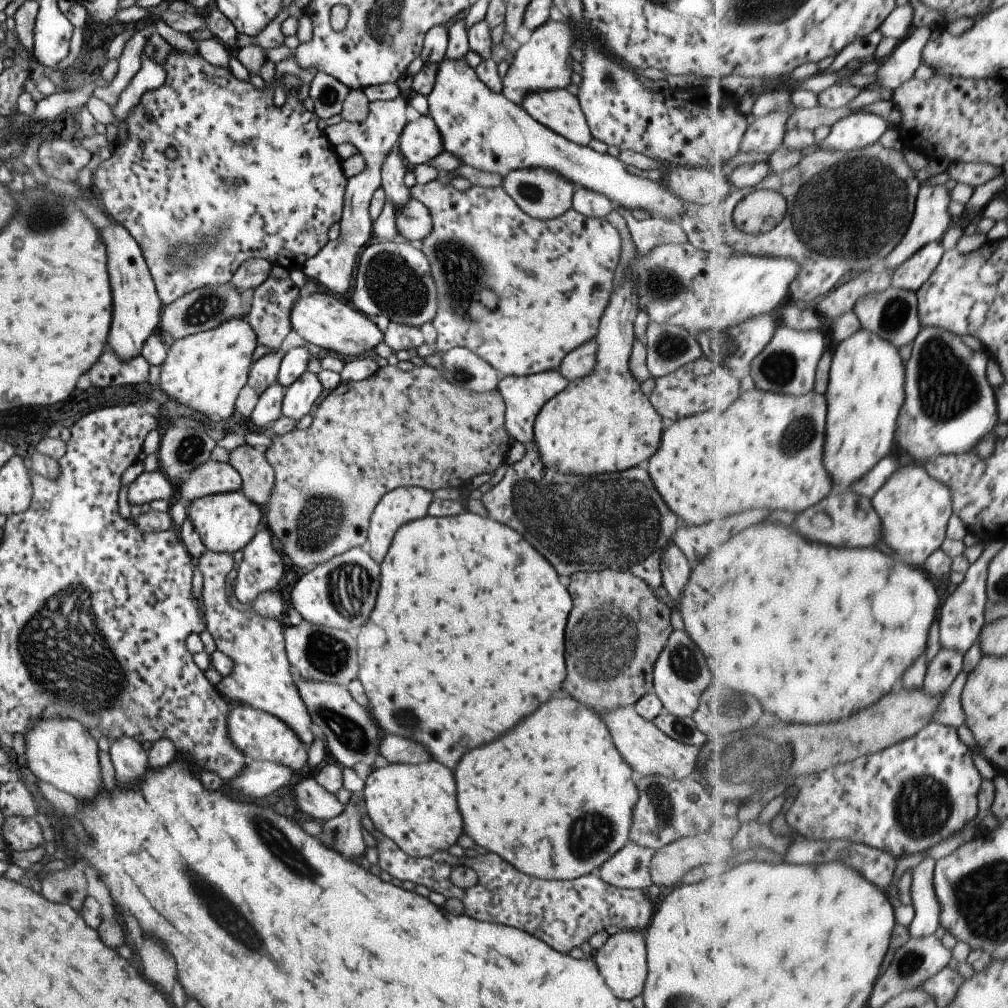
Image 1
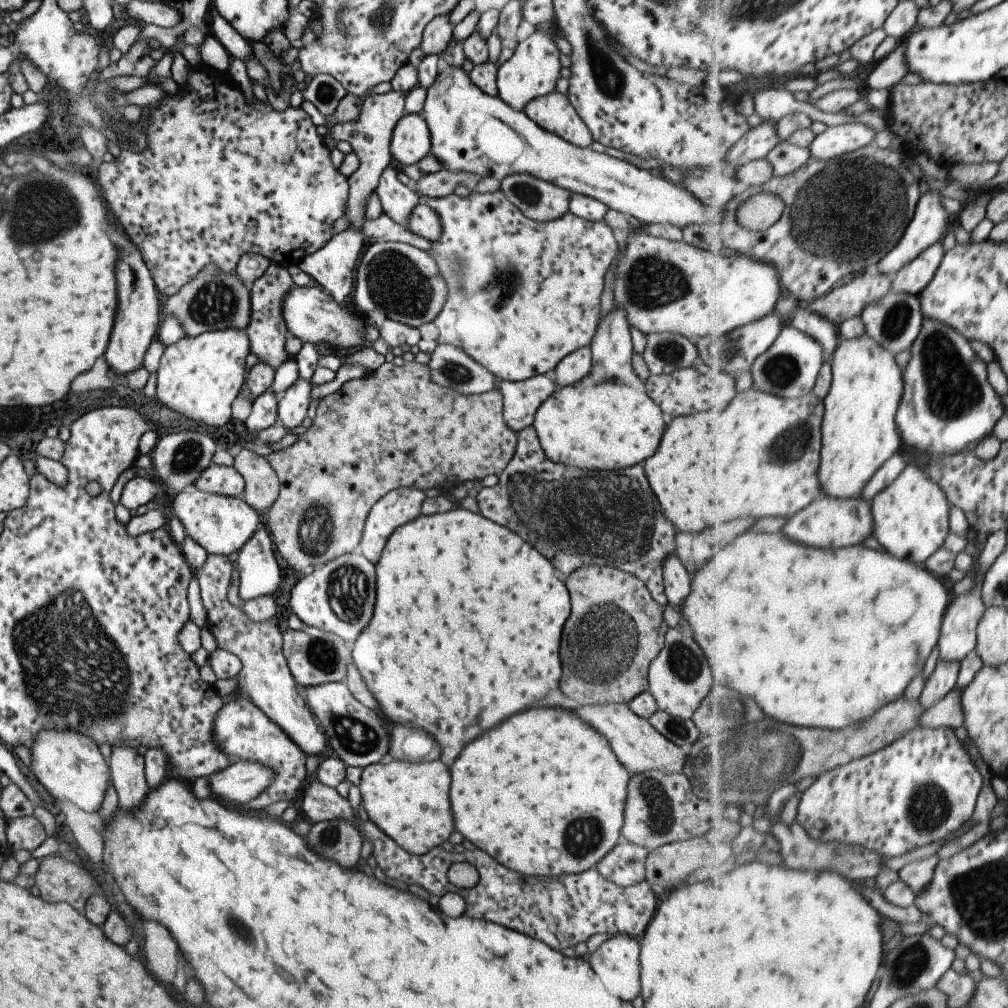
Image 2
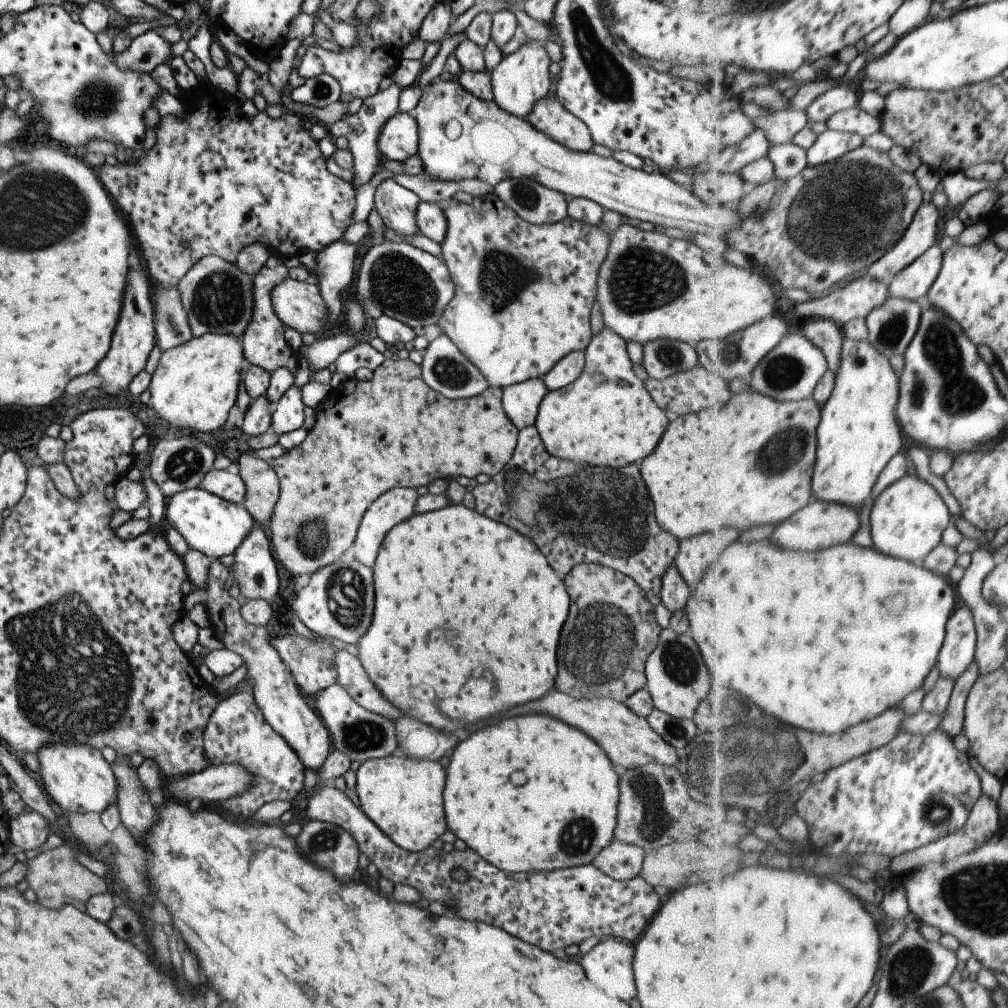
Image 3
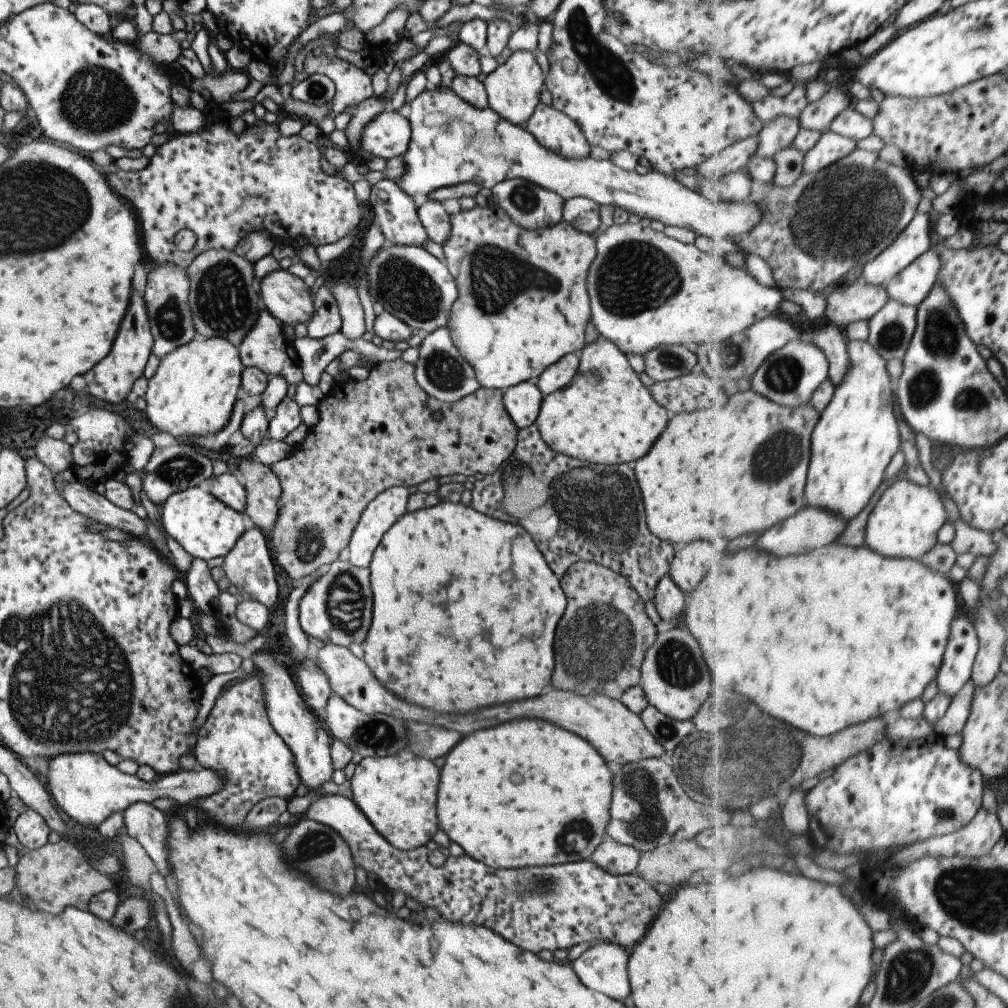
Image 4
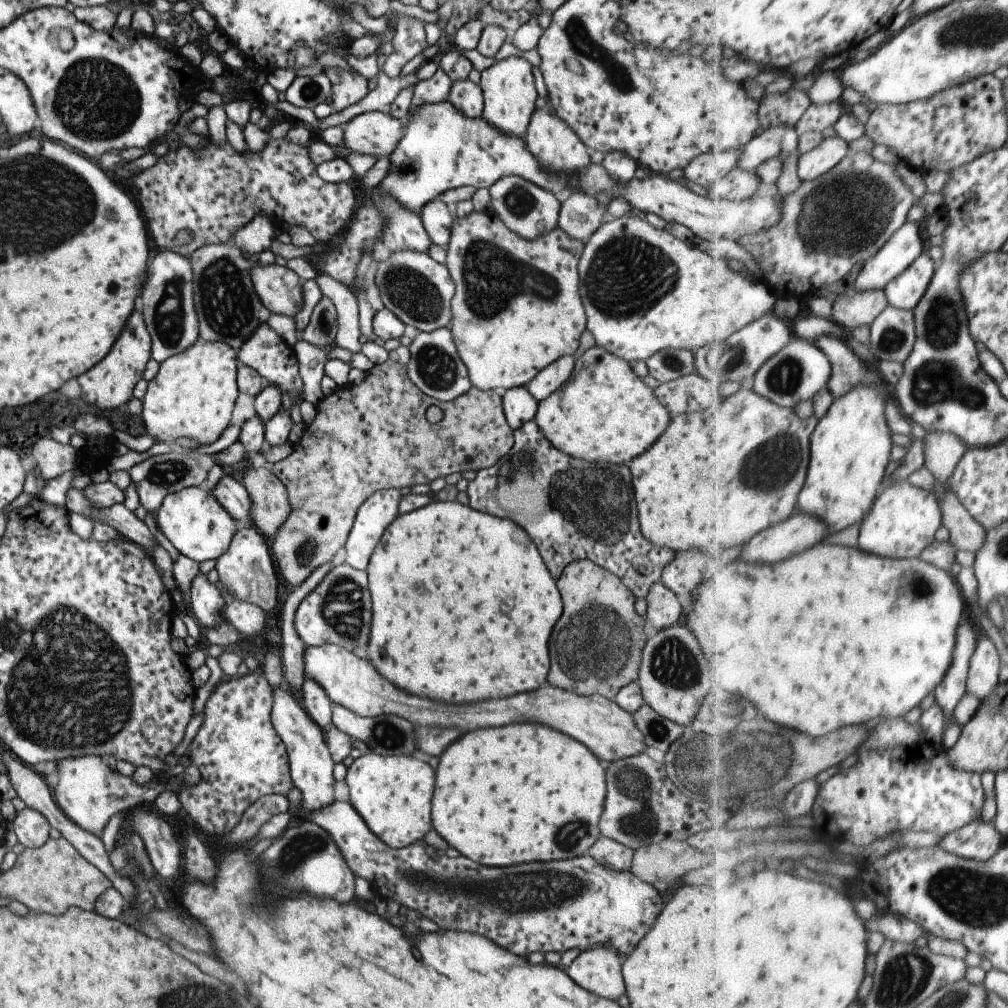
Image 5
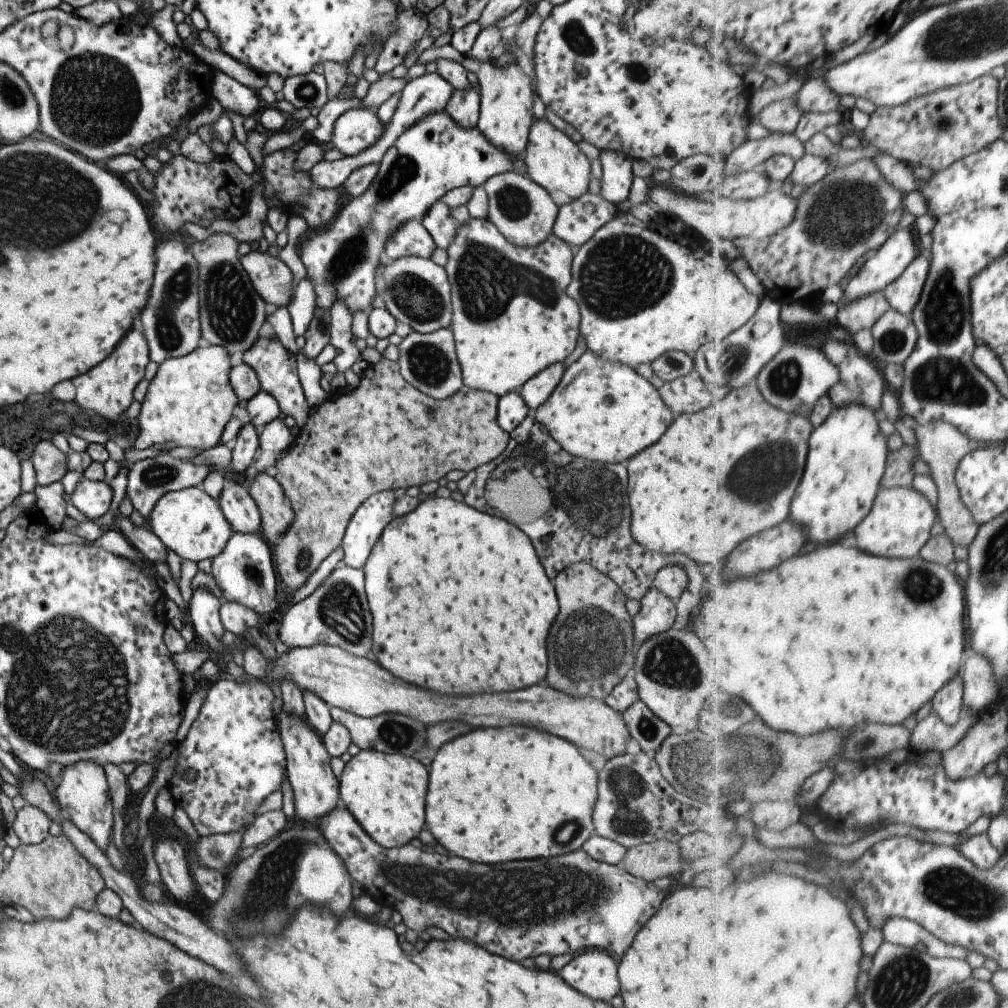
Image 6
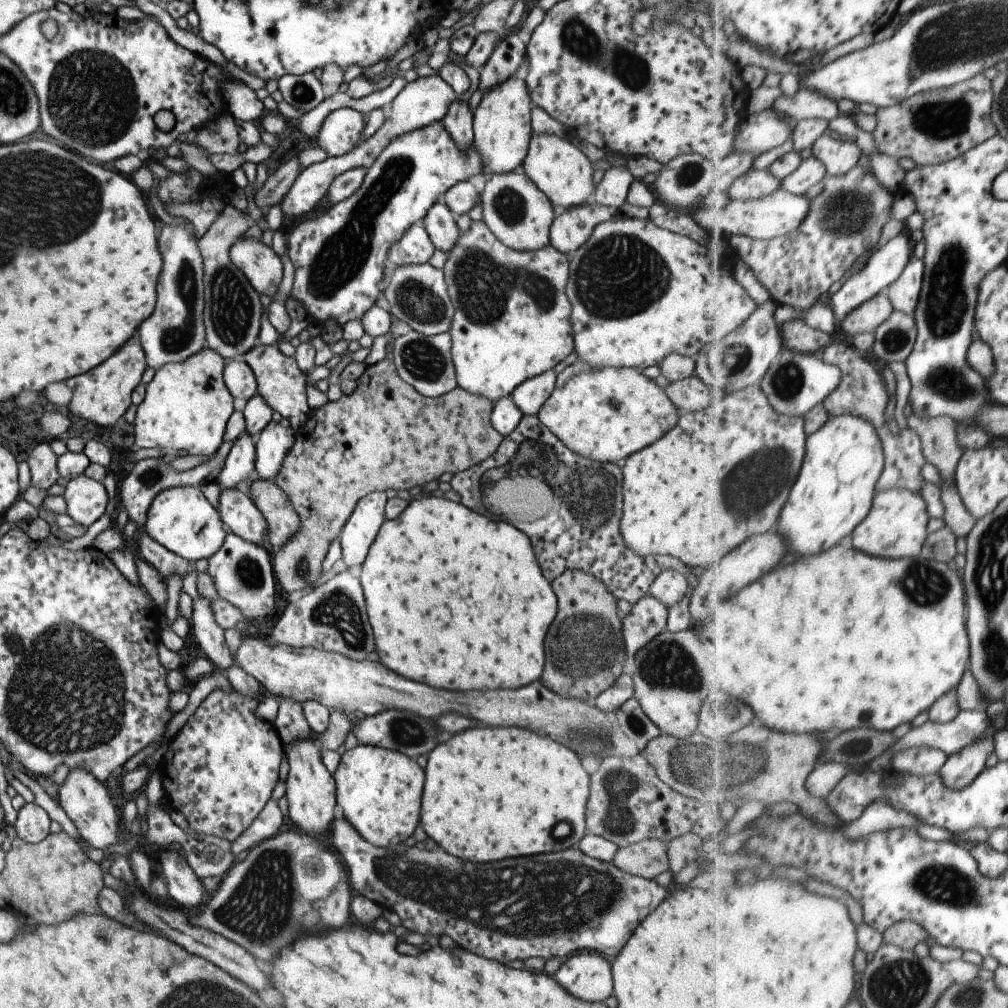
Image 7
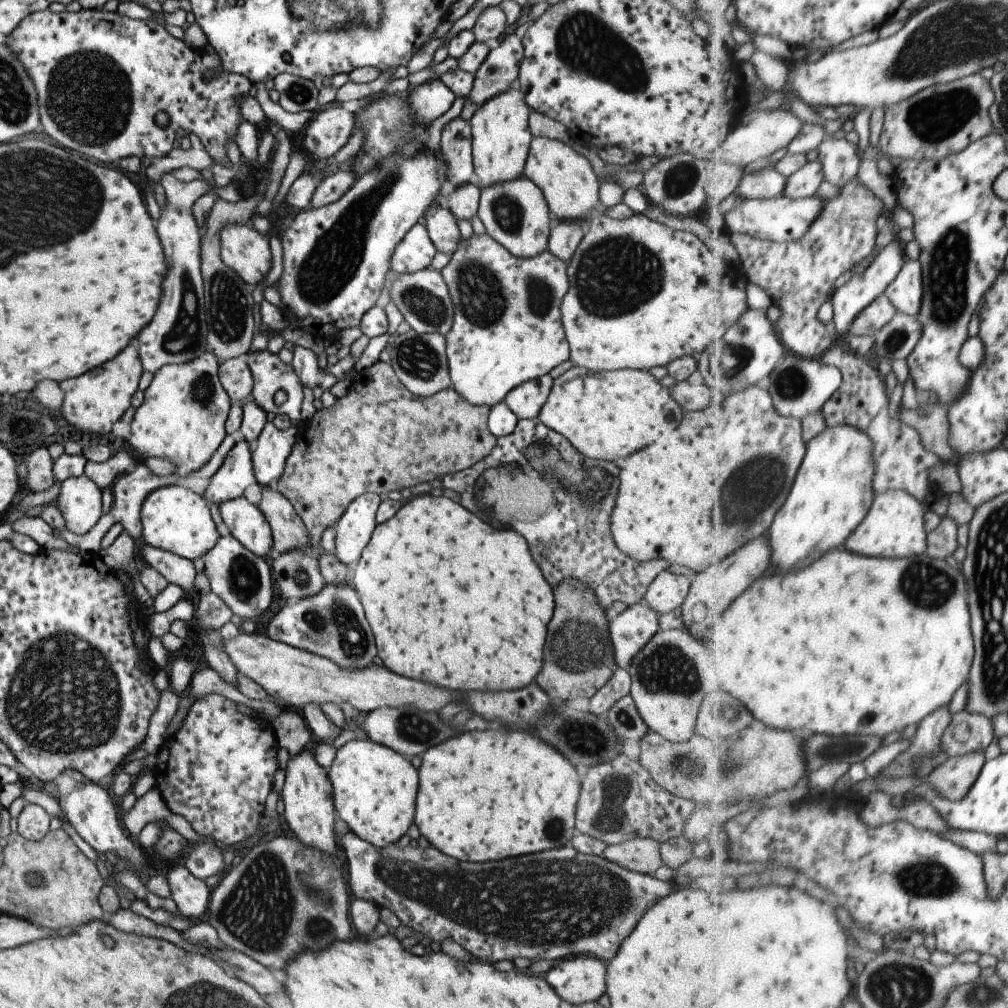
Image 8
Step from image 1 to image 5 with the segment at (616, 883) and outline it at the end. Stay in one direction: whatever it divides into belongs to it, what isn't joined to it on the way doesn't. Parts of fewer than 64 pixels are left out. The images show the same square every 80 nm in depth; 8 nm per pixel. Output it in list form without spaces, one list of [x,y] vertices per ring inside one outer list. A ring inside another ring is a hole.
[[[599,836],[587,854],[603,866],[614,871],[629,871],[633,850],[610,838]]]

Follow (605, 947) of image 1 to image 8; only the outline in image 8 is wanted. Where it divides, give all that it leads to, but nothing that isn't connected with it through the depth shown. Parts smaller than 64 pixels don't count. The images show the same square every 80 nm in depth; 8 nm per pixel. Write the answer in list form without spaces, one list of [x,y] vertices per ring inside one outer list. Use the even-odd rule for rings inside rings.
[[[575,956],[559,960],[545,976],[545,982],[569,1004],[597,1000],[605,992],[605,962],[595,957]]]

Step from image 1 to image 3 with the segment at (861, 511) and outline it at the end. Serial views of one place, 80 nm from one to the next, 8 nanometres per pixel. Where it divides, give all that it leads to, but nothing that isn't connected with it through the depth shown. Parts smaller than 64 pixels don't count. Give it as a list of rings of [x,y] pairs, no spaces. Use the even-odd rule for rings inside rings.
[[[814,498],[805,508],[802,508],[793,517],[783,521],[776,526],[771,534],[773,542],[779,542],[779,546],[789,548],[789,550],[803,550],[803,552],[813,552],[813,550],[823,550],[829,546],[845,544],[851,542],[851,538],[859,532],[861,528],[861,508],[844,505],[836,502],[825,502]]]

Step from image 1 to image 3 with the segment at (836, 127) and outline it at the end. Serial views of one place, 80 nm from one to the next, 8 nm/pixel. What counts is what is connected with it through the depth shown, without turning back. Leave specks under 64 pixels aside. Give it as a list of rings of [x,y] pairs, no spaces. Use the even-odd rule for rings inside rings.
[[[827,129],[818,135],[815,144],[807,150],[807,164],[819,166],[858,149],[865,137],[857,133]]]

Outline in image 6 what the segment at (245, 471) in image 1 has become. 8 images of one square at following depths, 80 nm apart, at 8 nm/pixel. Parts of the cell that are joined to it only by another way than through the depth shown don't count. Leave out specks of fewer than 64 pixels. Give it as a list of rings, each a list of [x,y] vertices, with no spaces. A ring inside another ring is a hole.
[[[258,472],[246,489],[260,516],[260,535],[275,544],[294,517],[289,500],[271,472]]]

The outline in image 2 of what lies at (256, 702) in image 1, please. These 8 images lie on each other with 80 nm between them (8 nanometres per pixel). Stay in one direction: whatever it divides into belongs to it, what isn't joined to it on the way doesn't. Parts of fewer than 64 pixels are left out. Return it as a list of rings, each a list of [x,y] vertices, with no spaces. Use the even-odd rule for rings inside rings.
[[[209,553],[193,573],[200,586],[200,599],[206,610],[206,627],[215,639],[216,648],[233,653],[240,660],[235,689],[238,689],[239,694],[247,694],[248,701],[279,726],[303,754],[323,756],[327,753],[325,736],[309,707],[295,690],[296,682],[281,653],[281,634],[277,626],[268,621],[253,622],[243,614],[240,607],[232,606],[225,597],[231,566],[227,555]]]

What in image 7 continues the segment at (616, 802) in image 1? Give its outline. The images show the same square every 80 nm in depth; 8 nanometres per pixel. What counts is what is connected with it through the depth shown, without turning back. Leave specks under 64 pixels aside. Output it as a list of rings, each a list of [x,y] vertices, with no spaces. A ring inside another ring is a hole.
[[[473,728],[465,730],[461,734],[451,736],[447,742],[437,744],[425,766],[425,782],[423,782],[423,796],[420,800],[419,822],[426,836],[439,844],[447,854],[469,860],[469,862],[493,862],[501,861],[501,858],[517,858],[517,856],[535,856],[535,854],[545,854],[545,852],[559,852],[567,848],[577,847],[579,840],[585,835],[586,829],[585,813],[586,802],[589,792],[589,778],[587,772],[583,770],[579,758],[573,754],[571,748],[553,742],[547,736],[537,736],[529,730],[523,728]]]

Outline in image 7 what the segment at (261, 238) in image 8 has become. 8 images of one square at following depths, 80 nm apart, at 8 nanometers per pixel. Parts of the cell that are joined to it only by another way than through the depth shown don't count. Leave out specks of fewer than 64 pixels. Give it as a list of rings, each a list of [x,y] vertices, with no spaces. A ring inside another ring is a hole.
[[[238,239],[229,249],[229,258],[259,295],[272,297],[277,294],[282,266],[271,248],[255,239]]]

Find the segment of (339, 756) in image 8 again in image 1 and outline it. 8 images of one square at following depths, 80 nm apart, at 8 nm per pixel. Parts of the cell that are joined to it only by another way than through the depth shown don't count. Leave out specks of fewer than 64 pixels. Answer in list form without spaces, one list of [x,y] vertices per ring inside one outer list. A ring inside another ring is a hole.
[[[437,762],[417,764],[393,763],[380,769],[367,769],[364,785],[358,793],[375,830],[392,840],[407,856],[428,857],[437,851],[446,851],[456,844],[461,834],[461,814],[455,806],[455,782],[451,770]]]

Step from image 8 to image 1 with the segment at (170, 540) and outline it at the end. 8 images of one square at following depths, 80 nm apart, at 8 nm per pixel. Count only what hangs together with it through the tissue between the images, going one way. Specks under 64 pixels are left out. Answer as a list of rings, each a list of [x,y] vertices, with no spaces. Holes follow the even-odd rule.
[[[240,490],[191,499],[185,506],[185,522],[199,535],[203,546],[216,553],[229,556],[242,548],[254,537],[261,523],[259,507]]]

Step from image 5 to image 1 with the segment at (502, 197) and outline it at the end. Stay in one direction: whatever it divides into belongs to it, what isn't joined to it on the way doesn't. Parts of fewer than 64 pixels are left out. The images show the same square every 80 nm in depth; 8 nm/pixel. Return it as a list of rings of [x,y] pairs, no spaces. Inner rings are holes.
[[[541,167],[512,170],[502,178],[501,185],[509,198],[512,198],[525,214],[536,219],[552,219],[572,208],[575,186],[555,171]]]

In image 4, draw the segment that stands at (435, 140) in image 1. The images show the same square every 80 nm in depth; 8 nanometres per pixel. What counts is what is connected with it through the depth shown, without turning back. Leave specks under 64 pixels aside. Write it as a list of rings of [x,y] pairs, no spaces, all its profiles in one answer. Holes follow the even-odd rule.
[[[388,110],[372,118],[361,135],[360,149],[371,156],[401,157],[410,139],[409,121],[403,111]]]

